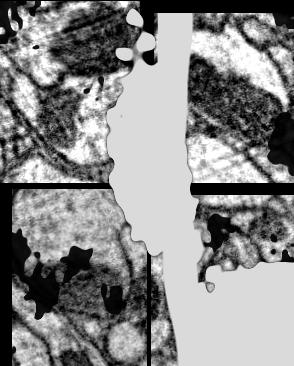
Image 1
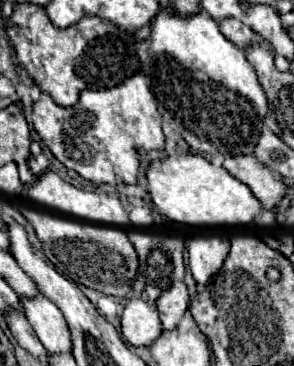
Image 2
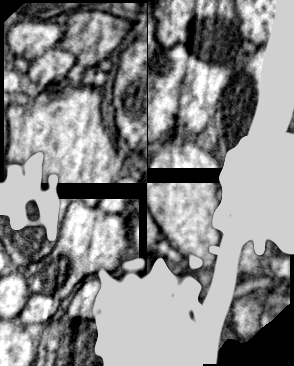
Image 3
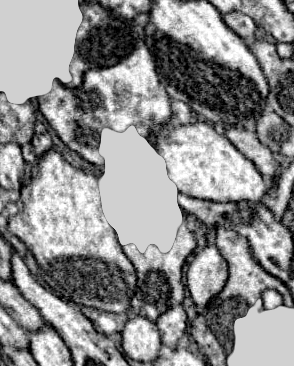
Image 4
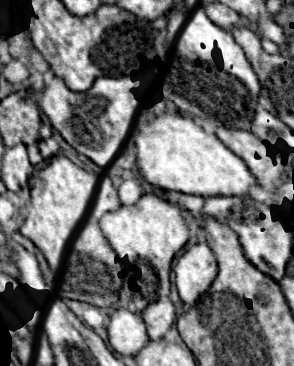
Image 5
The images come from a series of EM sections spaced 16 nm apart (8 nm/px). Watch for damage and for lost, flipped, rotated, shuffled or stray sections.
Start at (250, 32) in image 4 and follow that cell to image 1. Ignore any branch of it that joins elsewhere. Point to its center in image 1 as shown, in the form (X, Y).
(257, 32)

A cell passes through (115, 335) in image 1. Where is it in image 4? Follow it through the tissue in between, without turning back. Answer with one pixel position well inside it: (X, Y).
(143, 342)

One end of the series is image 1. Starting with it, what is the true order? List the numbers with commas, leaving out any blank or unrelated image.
1, 5, 2, 3, 4

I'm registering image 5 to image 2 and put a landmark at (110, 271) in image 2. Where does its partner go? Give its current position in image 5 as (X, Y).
(94, 280)

